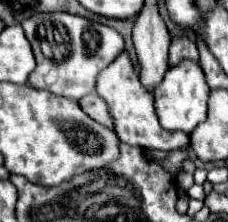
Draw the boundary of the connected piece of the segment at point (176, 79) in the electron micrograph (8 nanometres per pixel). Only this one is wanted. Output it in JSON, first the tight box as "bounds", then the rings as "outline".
{"bounds":[155,60,209,134],"outline":[[[183,60],[179,66],[169,68],[165,78],[155,86],[155,110],[157,118],[161,120],[161,126],[169,132],[181,130],[185,134],[191,134],[197,124],[201,124],[207,118],[207,100],[209,100],[209,86],[205,82],[205,74],[197,62]]]}

